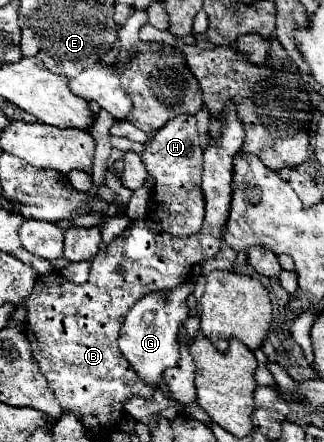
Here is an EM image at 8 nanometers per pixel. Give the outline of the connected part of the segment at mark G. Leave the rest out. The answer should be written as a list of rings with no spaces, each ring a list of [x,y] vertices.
[[[182,283],[180,287],[174,287],[170,291],[154,291],[152,295],[146,295],[140,301],[136,301],[136,305],[128,311],[120,329],[118,345],[128,363],[134,367],[134,371],[138,371],[142,379],[146,379],[146,383],[156,385],[162,379],[164,369],[174,367],[174,363],[178,363],[178,333],[184,319],[188,317],[190,309],[186,305],[186,297],[192,291],[192,283]]]

